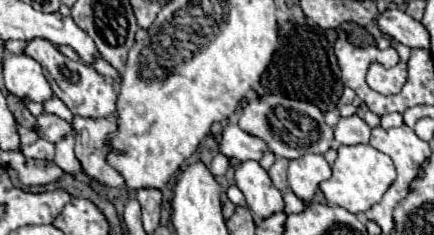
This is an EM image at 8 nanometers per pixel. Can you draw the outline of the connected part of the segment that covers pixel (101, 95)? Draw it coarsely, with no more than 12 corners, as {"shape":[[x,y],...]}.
{"shape":[[42,38],[24,46],[54,94],[86,118],[114,116],[116,90]]}

